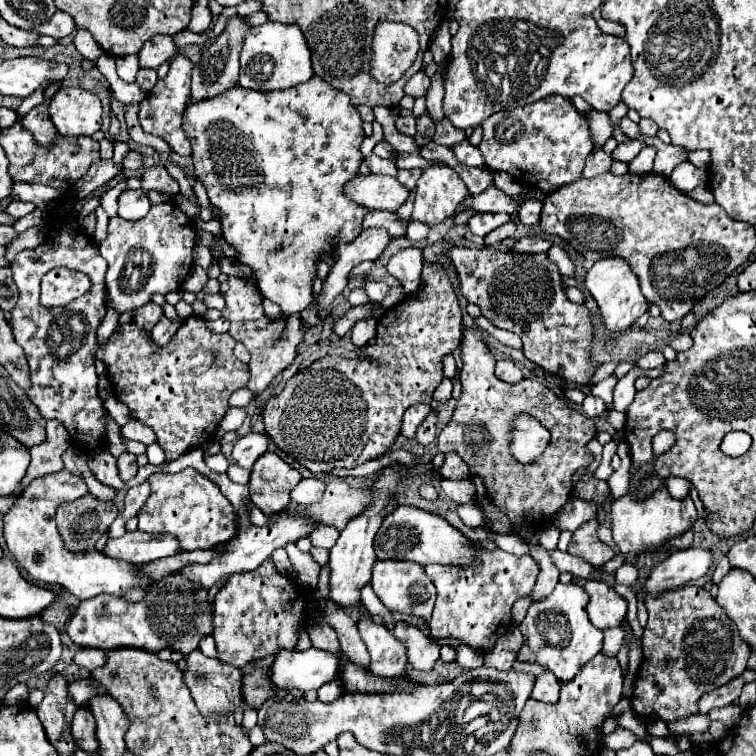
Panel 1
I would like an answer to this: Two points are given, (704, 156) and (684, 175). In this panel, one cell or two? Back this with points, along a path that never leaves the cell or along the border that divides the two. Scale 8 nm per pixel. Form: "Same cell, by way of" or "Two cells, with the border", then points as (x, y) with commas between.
Two cells, with the border (687, 160), (690, 161), (692, 165), (695, 165), (700, 169), (708, 171)

